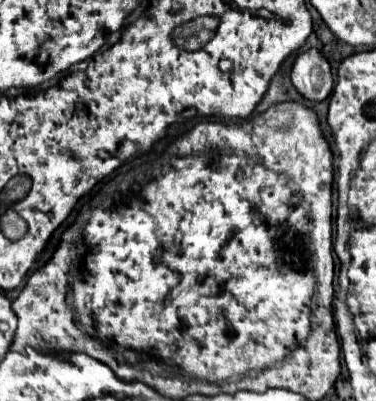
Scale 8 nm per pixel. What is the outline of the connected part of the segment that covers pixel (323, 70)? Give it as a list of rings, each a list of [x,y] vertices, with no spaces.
[[[309,48],[295,58],[291,80],[293,86],[313,102],[325,100],[333,90],[331,64],[319,48]]]

